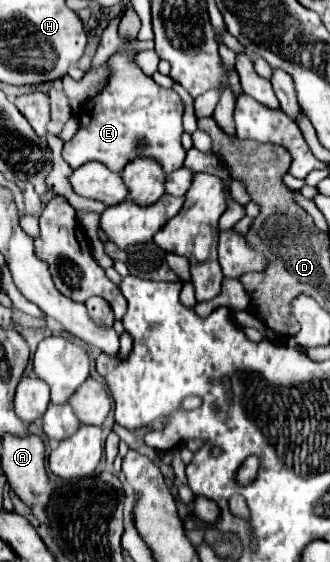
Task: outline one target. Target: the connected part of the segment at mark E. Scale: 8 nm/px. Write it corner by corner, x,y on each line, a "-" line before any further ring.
113,54
109,58
113,70
109,84
79,110
79,130
63,146
63,160
73,170
85,162
97,160
113,172
123,172
125,164
139,156
159,160
167,174
181,168
185,160
181,146
183,102
175,90
161,88
153,78
143,74
141,68
131,64
131,56
133,54

